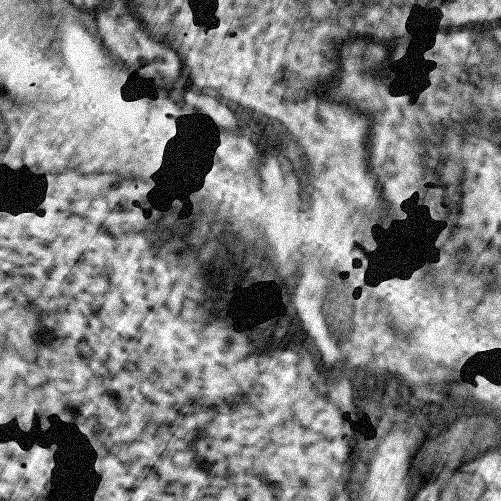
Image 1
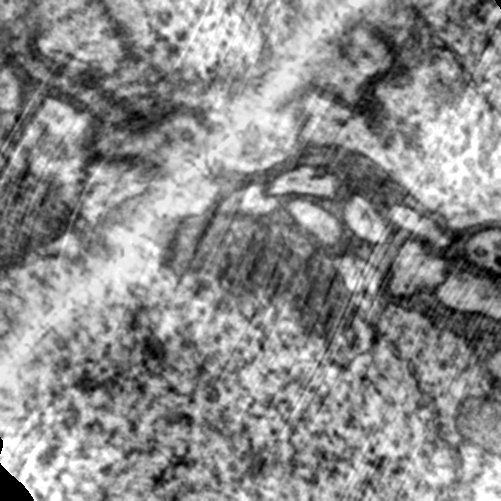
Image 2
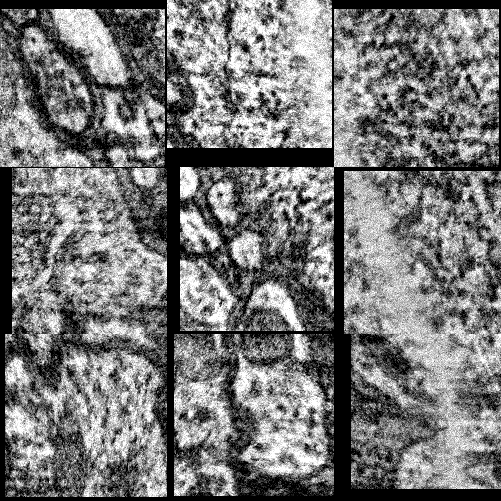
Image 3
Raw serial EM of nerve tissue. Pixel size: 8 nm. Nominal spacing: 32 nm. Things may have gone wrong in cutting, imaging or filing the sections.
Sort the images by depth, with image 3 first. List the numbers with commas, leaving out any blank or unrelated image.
3, 1, 2

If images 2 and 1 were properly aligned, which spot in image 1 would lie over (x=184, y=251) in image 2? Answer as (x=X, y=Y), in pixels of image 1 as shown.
(x=271, y=337)

